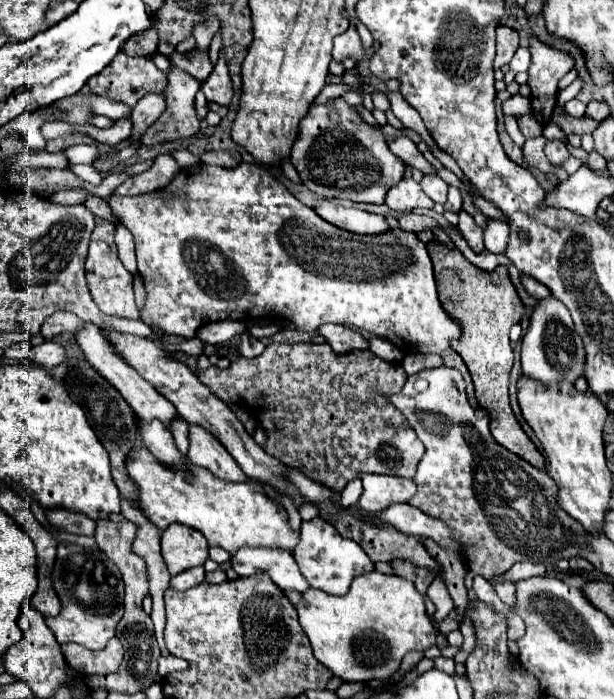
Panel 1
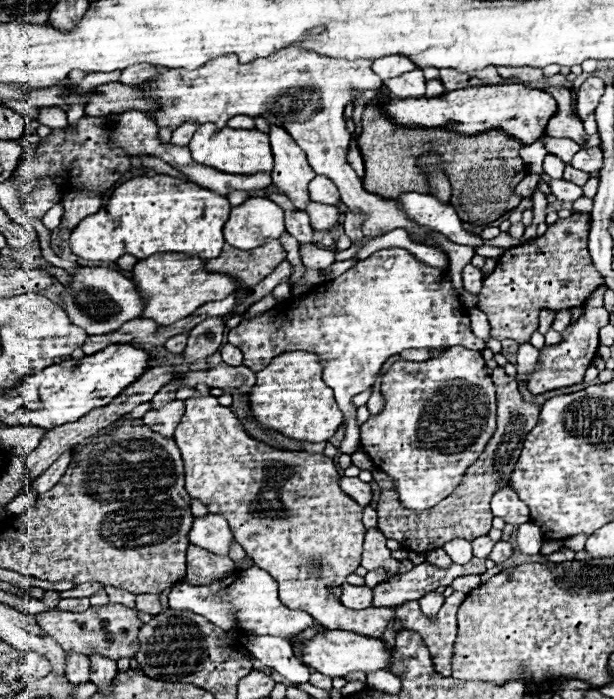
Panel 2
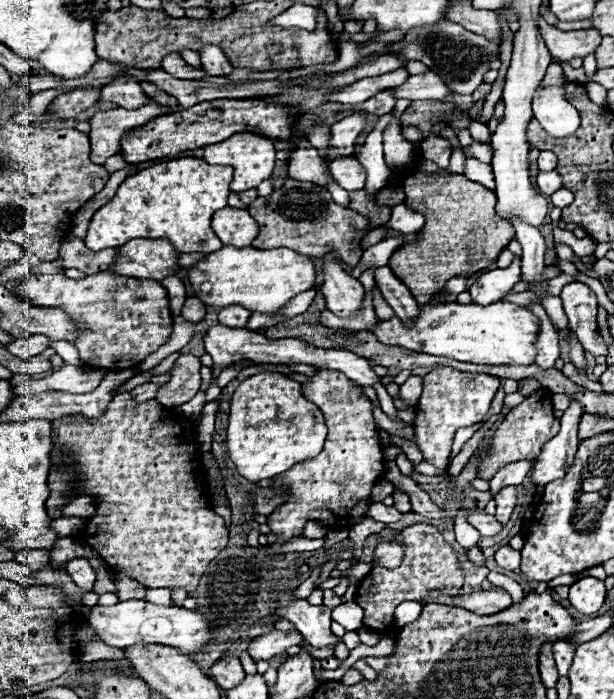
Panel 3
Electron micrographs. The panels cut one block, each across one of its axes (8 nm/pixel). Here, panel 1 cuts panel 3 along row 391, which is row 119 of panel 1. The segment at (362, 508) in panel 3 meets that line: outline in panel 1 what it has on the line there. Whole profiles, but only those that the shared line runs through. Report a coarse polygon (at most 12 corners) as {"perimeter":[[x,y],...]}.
{"perimeter":[[342,98],[308,110],[290,160],[322,198],[382,204],[404,162]]}

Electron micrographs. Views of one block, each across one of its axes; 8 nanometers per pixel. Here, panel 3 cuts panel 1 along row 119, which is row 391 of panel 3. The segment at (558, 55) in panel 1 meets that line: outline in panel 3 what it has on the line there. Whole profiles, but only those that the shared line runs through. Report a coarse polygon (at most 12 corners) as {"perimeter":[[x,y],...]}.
{"perimeter":[[540,388],[506,414],[478,478],[536,460],[558,434],[552,392]]}

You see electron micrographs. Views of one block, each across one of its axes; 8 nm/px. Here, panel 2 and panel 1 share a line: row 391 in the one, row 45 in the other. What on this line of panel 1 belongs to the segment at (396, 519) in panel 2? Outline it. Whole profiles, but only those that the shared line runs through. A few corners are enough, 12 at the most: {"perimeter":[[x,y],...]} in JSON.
{"perimeter":[[496,28],[494,68],[508,64],[518,50],[518,32]]}

